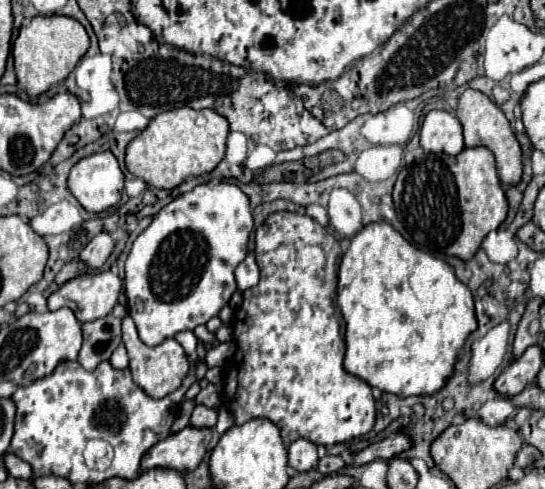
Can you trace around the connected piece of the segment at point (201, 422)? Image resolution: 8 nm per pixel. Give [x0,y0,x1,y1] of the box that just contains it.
[190,406,218,428]

